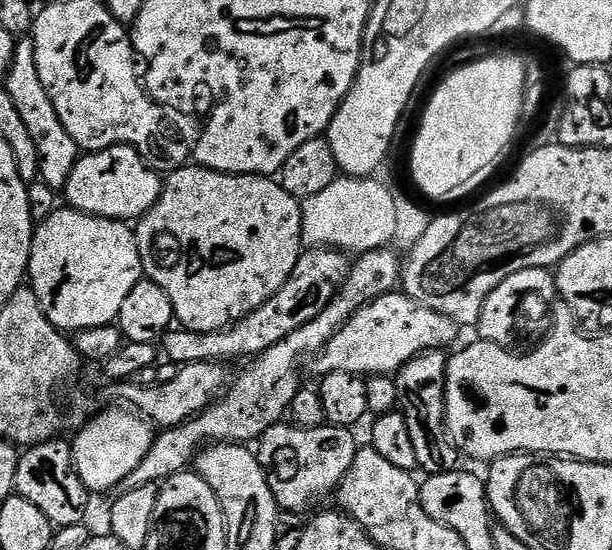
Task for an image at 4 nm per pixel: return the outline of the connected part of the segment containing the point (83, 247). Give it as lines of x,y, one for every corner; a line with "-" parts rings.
61,206
36,225
27,280
43,314
58,330
66,334
76,334
88,328
114,323
119,310
123,310
123,301
127,299
127,294
135,290
142,278
137,238
134,229
126,221
108,220
102,216
80,212
78,208

